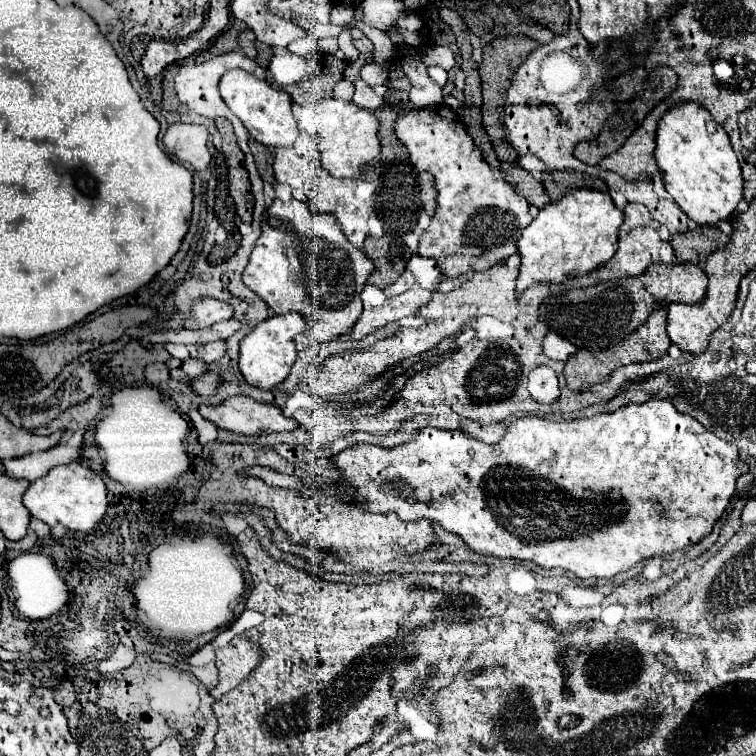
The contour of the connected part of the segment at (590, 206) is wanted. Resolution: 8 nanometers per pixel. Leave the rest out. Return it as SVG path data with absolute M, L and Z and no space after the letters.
M572 189L556 205L540 209L516 243L522 259L520 275L516 279L516 297L520 299L522 291L532 283L562 283L564 277L582 277L608 263L618 249L618 229L622 219L624 215L614 205L612 197L592 189Z

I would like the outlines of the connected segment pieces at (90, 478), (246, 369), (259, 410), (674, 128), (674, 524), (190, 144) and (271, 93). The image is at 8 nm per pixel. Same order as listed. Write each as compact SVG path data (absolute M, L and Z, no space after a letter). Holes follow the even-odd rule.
M70 463L70 465L58 465L50 469L48 475L34 481L24 493L24 507L30 511L32 517L44 521L50 527L62 525L68 531L90 534L99 526L108 509L106 495L108 491L100 475L96 475L82 463Z
M294 311L288 315L274 315L266 319L264 323L256 325L252 333L248 333L240 343L240 371L248 385L254 385L262 391L270 391L272 387L286 381L290 375L290 369L296 361L296 345L294 337L304 331L304 319L302 315L296 315Z
M232 397L218 407L202 405L198 411L218 429L236 435L268 435L294 431L298 427L298 423L294 419L286 419L276 405L256 403L250 397Z
M678 103L664 115L656 135L656 161L666 191L698 225L726 221L744 197L742 169L724 127L720 127L704 107L696 107L696 103Z
M652 399L642 405L630 403L624 409L616 413L600 413L594 417L584 417L584 419L574 419L574 421L546 421L538 417L522 417L510 423L508 433L504 439L496 445L484 445L482 441L476 441L468 435L462 435L458 431L440 431L434 427L424 427L410 443L394 447L394 449L382 449L374 445L356 445L340 455L336 455L336 467L340 469L344 481L344 487L356 487L356 493L364 495L368 499L368 505L372 505L374 511L392 511L404 521L414 521L414 519L430 519L440 523L446 531L460 535L466 545L480 553L480 555L492 555L492 557L508 557L508 559L528 559L544 569L552 567L562 567L566 571L572 571L580 579L596 577L596 579L608 579L614 577L622 571L628 571L636 563L650 559L650 557L662 557L674 551L680 551L688 545L698 543L706 535L710 535L714 523L722 517L734 487L736 479L748 471L748 463L740 459L738 447L734 443L728 443L724 439L718 439L712 431L708 431L702 423L698 423L690 415L682 415L676 411L676 407L670 401L664 399ZM610 491L624 491L624 499L614 499L610 497Z
M174 123L164 135L164 147L180 163L188 163L196 171L202 171L210 163L210 153L206 147L208 129L204 125Z
M232 69L220 79L220 95L230 111L246 125L252 139L266 147L292 147L298 139L296 119L292 115L290 95L284 91L276 91L270 87L266 79L256 79L246 71Z

